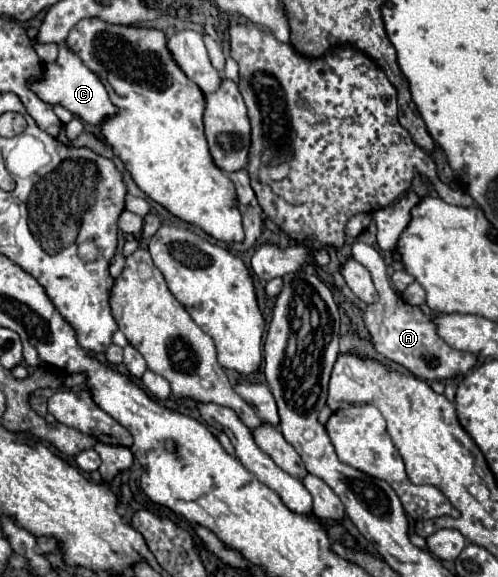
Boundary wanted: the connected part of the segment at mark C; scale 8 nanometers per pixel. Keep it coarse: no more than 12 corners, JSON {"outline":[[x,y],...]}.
{"outline":[[60,45],[32,89],[90,125],[118,115],[104,83]]}

